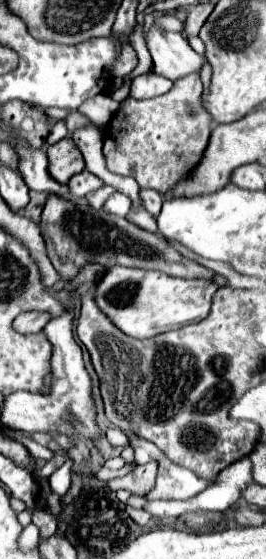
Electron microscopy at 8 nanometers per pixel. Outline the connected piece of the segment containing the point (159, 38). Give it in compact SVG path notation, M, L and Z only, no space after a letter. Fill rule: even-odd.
M151 28L147 36L147 48L153 58L155 74L169 80L179 80L187 74L199 72L205 64L205 56L197 54L179 32L161 32Z

